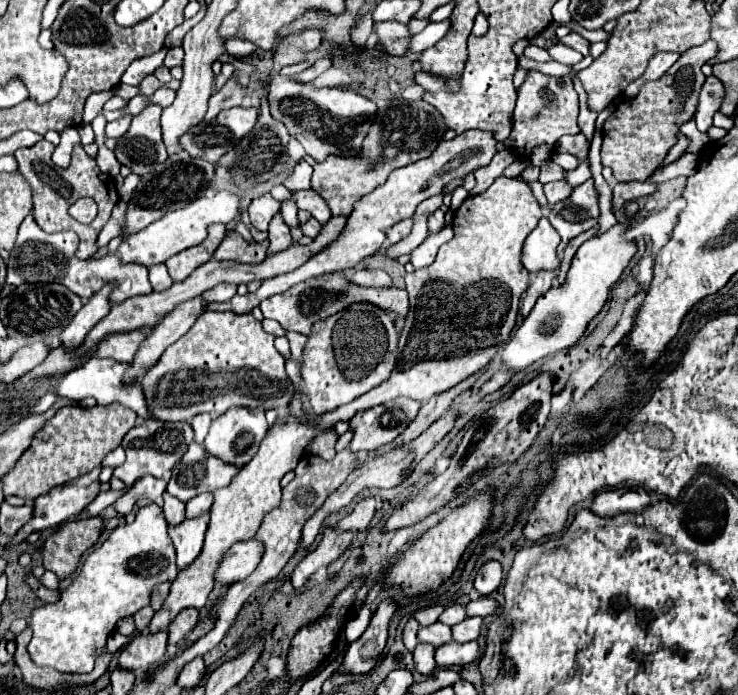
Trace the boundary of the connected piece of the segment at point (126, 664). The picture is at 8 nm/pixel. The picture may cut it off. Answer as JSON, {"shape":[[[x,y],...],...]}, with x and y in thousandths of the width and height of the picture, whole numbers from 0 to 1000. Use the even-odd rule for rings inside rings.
{"shape":[[[186,909],[178,924],[164,935],[161,958],[175,964],[199,967],[205,958],[215,955],[224,947],[226,935],[226,909]]]}

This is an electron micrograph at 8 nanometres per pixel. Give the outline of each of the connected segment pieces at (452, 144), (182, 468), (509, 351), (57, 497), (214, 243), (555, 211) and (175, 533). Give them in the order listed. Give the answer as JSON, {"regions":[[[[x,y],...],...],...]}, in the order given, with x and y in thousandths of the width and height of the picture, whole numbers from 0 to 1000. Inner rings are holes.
{"regions":[[[[633,187],[633,190],[619,193],[614,201],[600,201],[581,227],[573,227],[573,230],[557,233],[554,239],[543,239],[543,242],[533,245],[527,250],[527,259],[519,268],[514,268],[503,279],[495,279],[492,285],[486,285],[478,296],[478,305],[473,311],[473,319],[470,319],[465,337],[451,351],[438,357],[430,368],[424,368],[419,377],[413,377],[411,383],[405,383],[397,391],[356,403],[351,417],[343,423],[332,423],[332,426],[318,423],[308,435],[283,435],[283,440],[278,440],[278,446],[335,452],[346,440],[351,440],[359,429],[378,423],[378,420],[386,420],[389,414],[394,414],[405,406],[413,406],[413,403],[427,400],[427,397],[449,394],[457,388],[481,386],[492,371],[497,371],[497,368],[503,368],[519,357],[522,331],[530,328],[533,322],[549,317],[549,314],[557,314],[568,291],[573,291],[576,285],[584,285],[589,279],[598,279],[598,273],[603,273],[603,268],[608,262],[622,259],[630,250],[636,250],[652,239],[660,239],[665,233],[665,227],[671,224],[671,207],[673,207],[673,201],[668,199],[668,193],[663,193],[657,187]]],[[[262,636],[245,665],[237,671],[226,708],[253,722],[272,708],[291,708],[310,699],[321,679],[321,671],[310,671],[310,665],[299,665],[299,659],[278,653],[278,642]]],[[[841,317],[822,334],[804,340],[785,354],[766,406],[755,414],[747,414],[728,432],[717,455],[701,472],[695,486],[684,495],[679,509],[682,509],[682,524],[690,532],[698,532],[698,535],[711,532],[717,524],[733,518],[736,512],[744,512],[776,498],[790,483],[795,466],[820,440],[828,412],[841,400],[844,388],[852,383],[855,371],[863,363],[860,345],[847,342],[847,334],[852,331],[852,325],[855,325],[852,317]]],[[[129,673],[121,682],[99,691],[99,694],[88,694],[88,696],[66,705],[66,711],[53,714],[47,719],[47,742],[15,774],[15,783],[28,780],[42,765],[56,765],[56,763],[72,760],[72,757],[91,751],[93,745],[110,740],[121,728],[121,722],[134,711],[134,699],[137,699],[134,679],[137,679],[137,673]]],[[[289,322],[289,325],[283,325],[280,334],[283,337],[280,337],[280,342],[278,342],[275,351],[262,354],[262,357],[253,357],[253,360],[237,365],[234,371],[229,371],[224,377],[229,394],[232,394],[232,400],[237,406],[251,403],[267,383],[272,383],[280,374],[286,374],[289,371],[289,363],[294,360],[294,354],[299,351],[299,345],[305,342],[305,334],[308,331],[305,331],[302,322]]],[[[795,259],[787,268],[782,268],[768,288],[755,291],[744,305],[744,319],[749,319],[749,328],[760,340],[755,363],[760,365],[774,342],[806,325],[809,314],[812,314],[809,273],[804,259]]],[[[279,737],[275,742],[248,748],[243,757],[229,757],[229,771],[232,771],[237,791],[240,791],[243,820],[251,817],[253,812],[259,812],[270,800],[283,748],[285,737]]]]}

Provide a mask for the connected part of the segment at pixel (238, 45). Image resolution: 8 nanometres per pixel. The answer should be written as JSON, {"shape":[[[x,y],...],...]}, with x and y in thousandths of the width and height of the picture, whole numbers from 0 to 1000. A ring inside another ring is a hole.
{"shape":[[[321,53],[312,55],[305,62],[306,75],[313,81],[335,81],[343,76],[347,66],[340,60]]]}

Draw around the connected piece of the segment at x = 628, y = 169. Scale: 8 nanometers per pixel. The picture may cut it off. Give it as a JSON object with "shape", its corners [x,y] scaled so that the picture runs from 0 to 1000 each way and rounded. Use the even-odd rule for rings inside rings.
{"shape":[[[966,58],[936,69],[920,81],[909,101],[904,101],[901,112],[893,112],[893,118],[874,118],[860,141],[847,141],[836,150],[817,178],[814,213],[814,233],[831,245],[831,256],[836,262],[877,259],[890,239],[898,236],[904,216],[917,207],[923,178],[934,176],[944,161],[944,141],[955,118],[950,95],[969,78],[972,63]]]}

